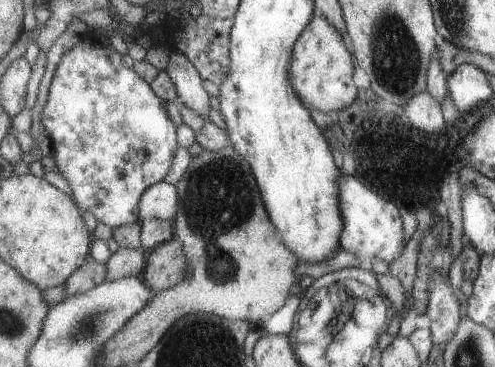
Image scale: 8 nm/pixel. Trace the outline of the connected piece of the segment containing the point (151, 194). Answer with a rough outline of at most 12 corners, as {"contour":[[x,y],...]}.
{"contour":[[160,181],[142,195],[140,217],[174,221],[176,184]]}

